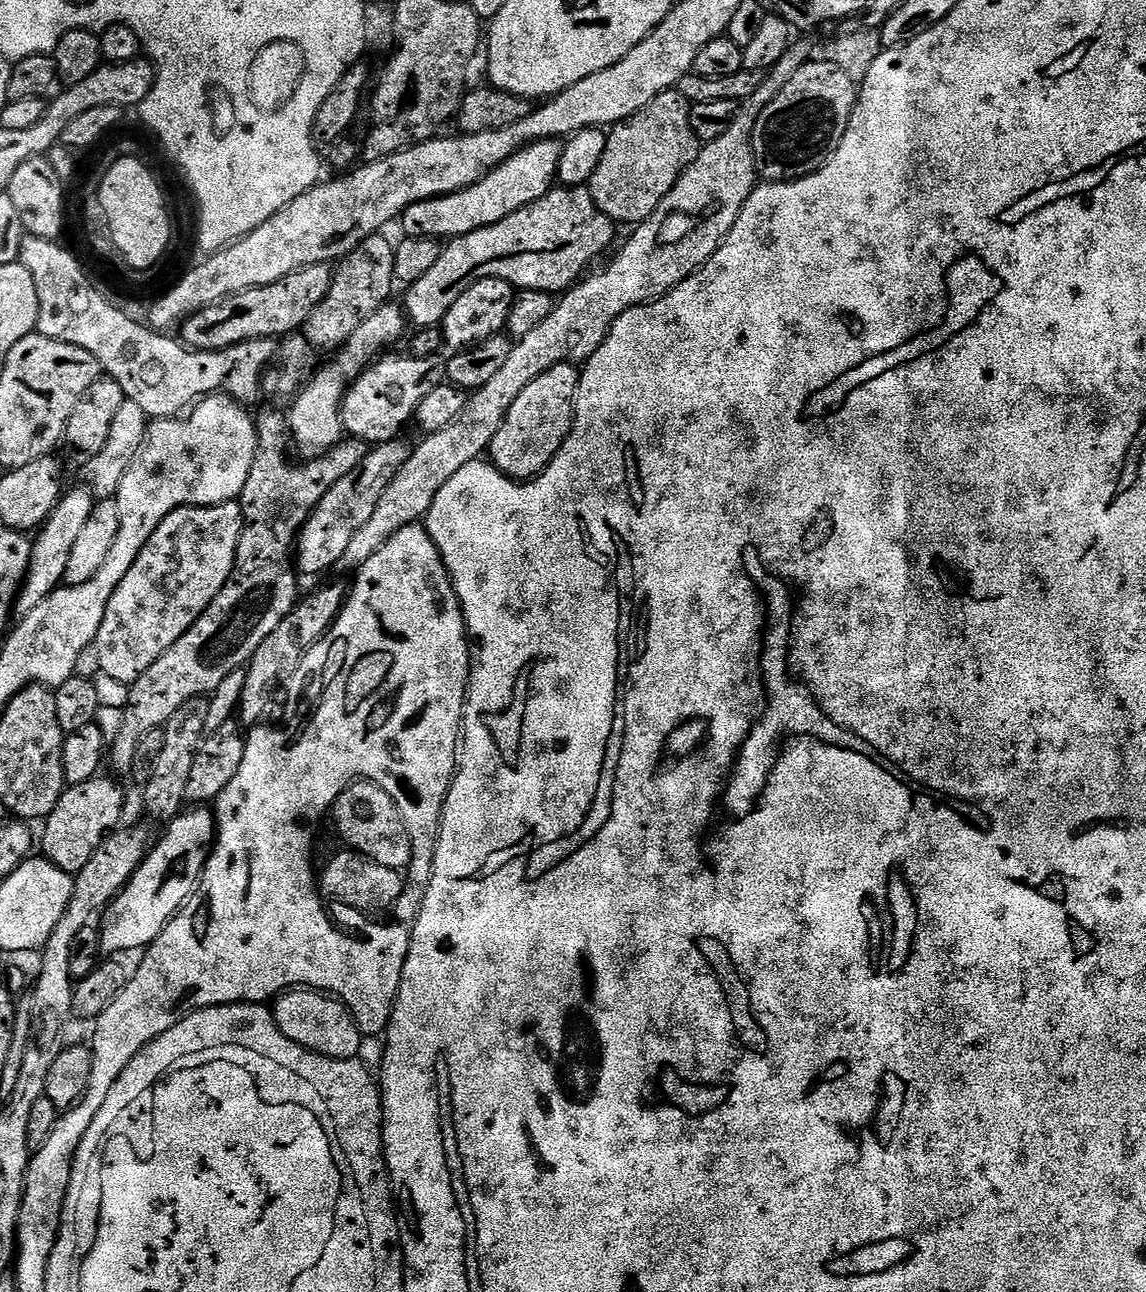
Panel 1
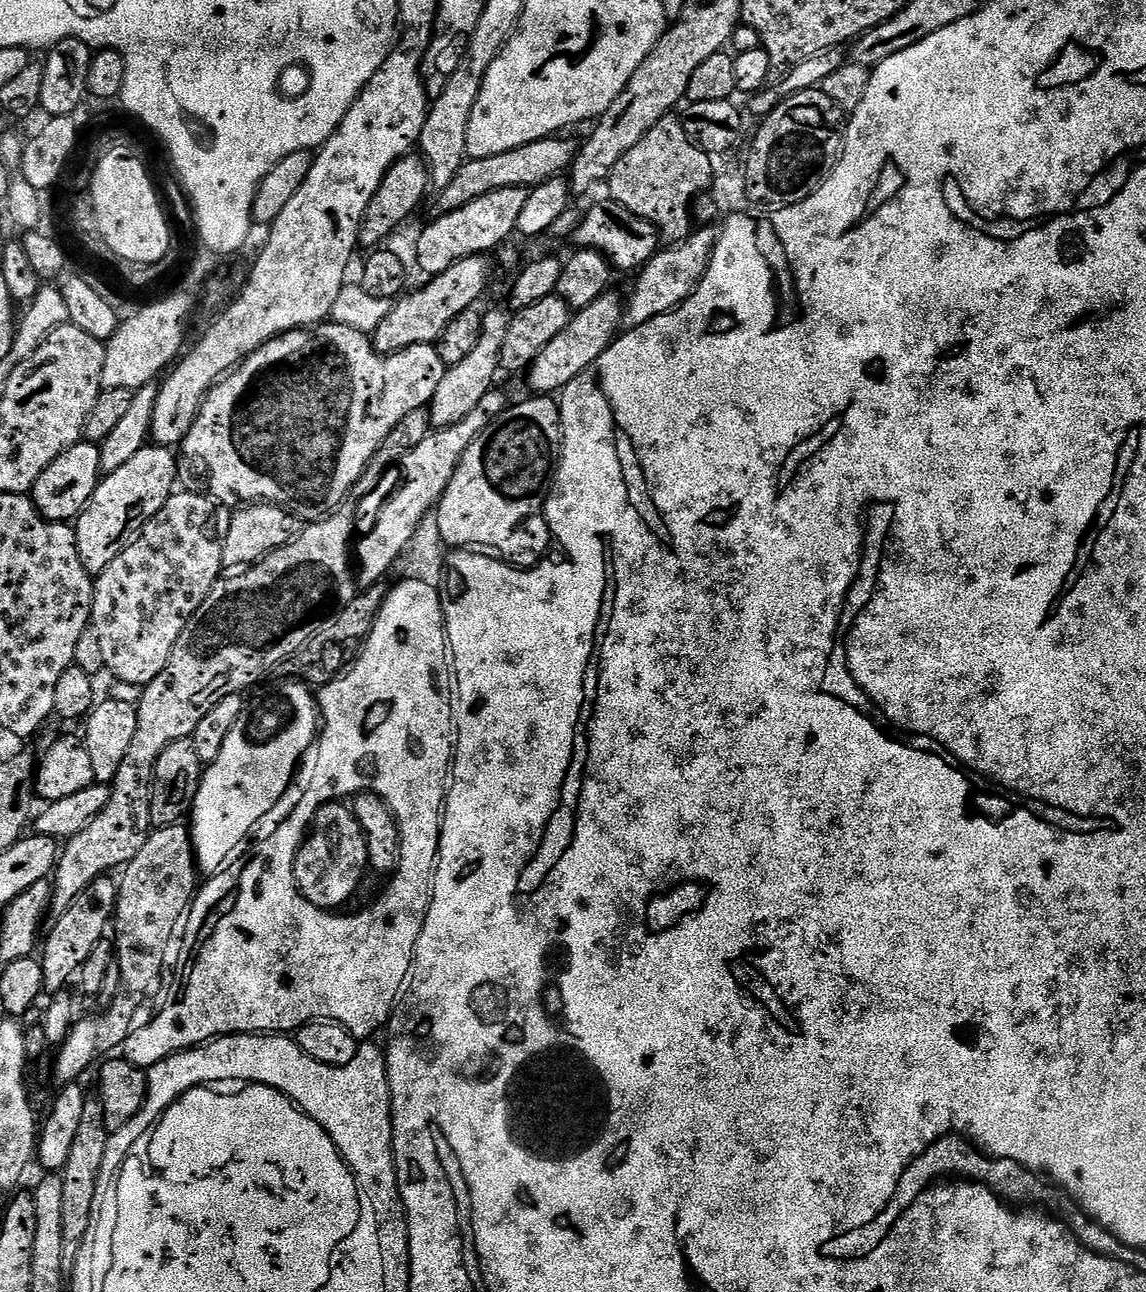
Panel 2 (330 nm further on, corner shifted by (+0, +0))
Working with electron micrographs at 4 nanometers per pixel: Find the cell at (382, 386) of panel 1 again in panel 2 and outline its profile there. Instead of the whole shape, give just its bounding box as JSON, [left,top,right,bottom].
[182,322,445,522]

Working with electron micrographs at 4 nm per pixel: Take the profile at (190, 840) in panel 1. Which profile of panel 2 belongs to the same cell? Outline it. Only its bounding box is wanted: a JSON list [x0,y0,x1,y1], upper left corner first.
[190,712,317,874]

